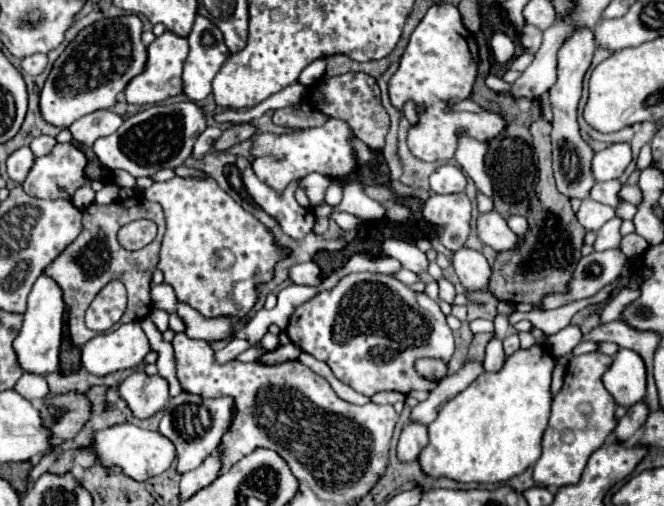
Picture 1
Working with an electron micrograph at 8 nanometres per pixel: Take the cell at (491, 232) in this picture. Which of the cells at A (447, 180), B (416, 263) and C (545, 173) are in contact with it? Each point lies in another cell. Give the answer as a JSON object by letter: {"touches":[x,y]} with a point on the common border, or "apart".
{"A":"apart","B":"apart","C":{"touches":[511,247]}}

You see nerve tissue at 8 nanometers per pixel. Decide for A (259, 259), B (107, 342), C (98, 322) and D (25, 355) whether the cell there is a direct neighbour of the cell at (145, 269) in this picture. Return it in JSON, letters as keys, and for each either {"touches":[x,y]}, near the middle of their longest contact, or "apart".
{"A":{"touches":[164,224]},"B":{"touches":[87,341]},"C":{"touches":[95,297]},"D":{"touches":[59,288]}}

